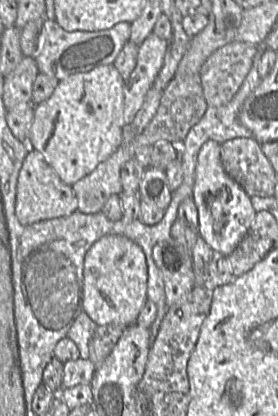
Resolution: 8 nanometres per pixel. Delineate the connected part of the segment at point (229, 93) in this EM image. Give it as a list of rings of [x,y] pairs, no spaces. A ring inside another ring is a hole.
[[[235,40],[207,58],[199,79],[208,107],[225,105],[233,98],[249,74],[257,51],[257,45]]]

